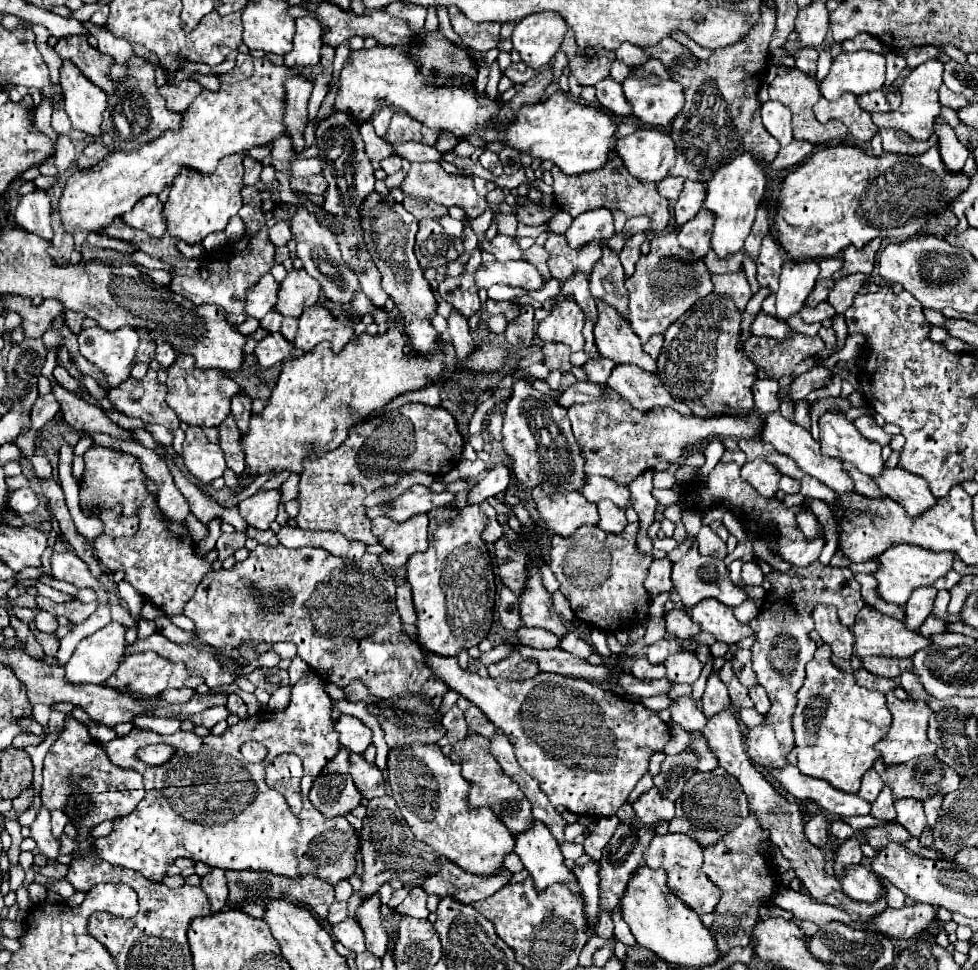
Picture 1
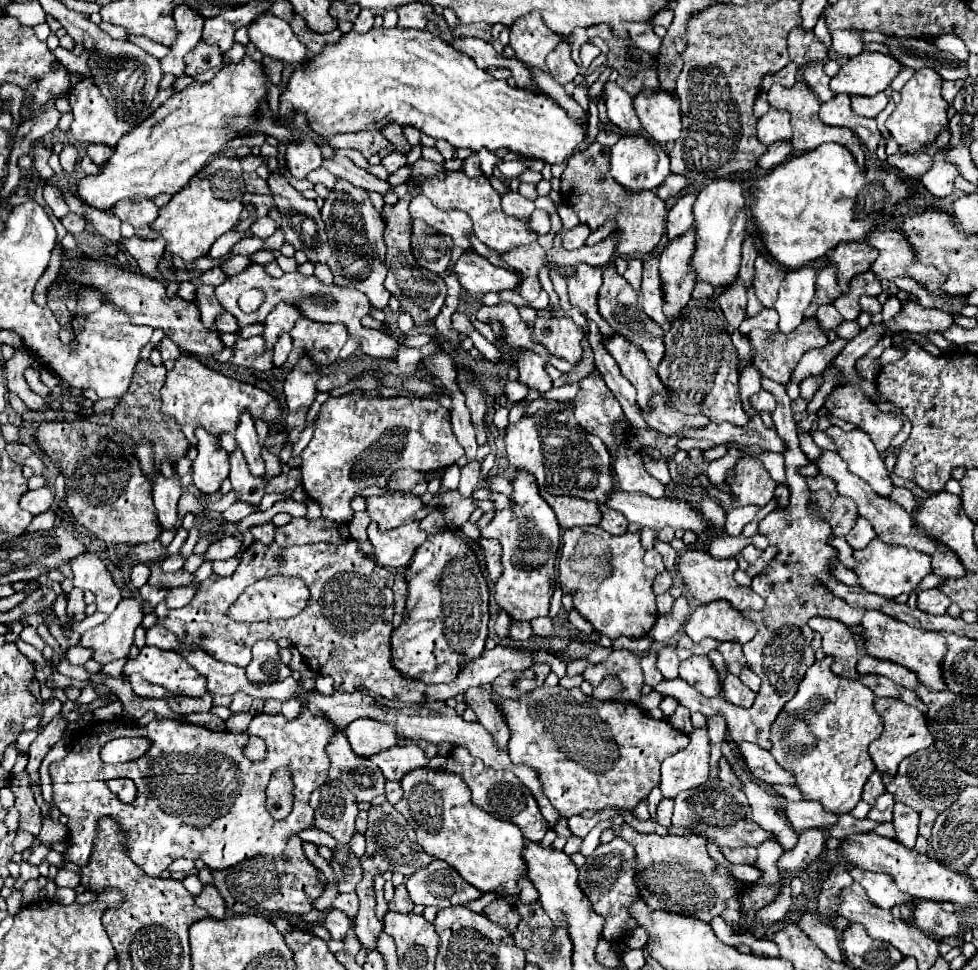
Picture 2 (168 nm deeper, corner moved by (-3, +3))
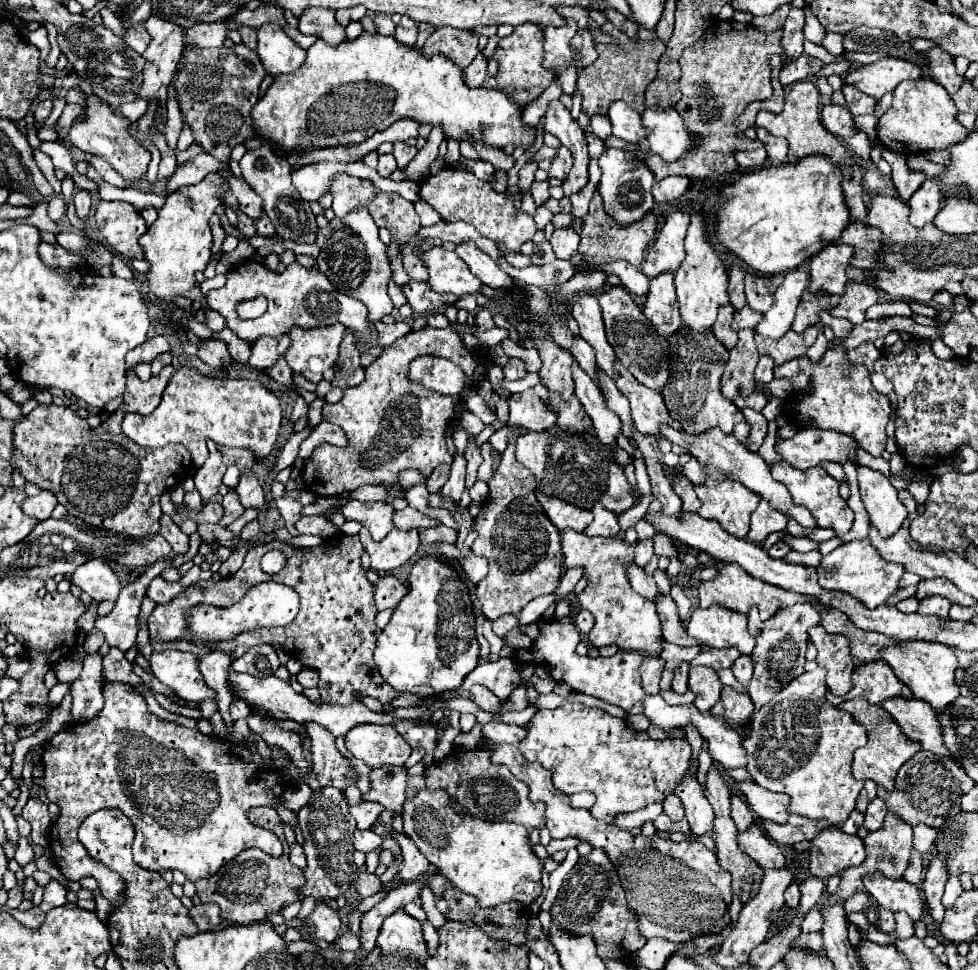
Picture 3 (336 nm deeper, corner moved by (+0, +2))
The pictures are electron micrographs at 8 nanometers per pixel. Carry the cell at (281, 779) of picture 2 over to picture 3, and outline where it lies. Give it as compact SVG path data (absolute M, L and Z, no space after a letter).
M256 807L250 811L250 819L256 821L258 827L274 831L284 845L284 853L273 858L258 848L250 848L236 856L211 877L198 879L196 891L202 901L210 901L220 905L222 919L228 919L238 925L250 925L264 921L268 915L280 913L284 905L300 901L300 889L306 883L302 869L294 867L288 859L288 843L284 836L284 827L280 815L270 807Z

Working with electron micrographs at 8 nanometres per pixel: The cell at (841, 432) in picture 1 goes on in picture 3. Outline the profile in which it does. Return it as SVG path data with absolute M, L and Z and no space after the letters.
M858 465L858 483L870 523L880 531L882 537L894 535L908 517L904 505L898 501L898 489L892 487L884 473L866 465Z

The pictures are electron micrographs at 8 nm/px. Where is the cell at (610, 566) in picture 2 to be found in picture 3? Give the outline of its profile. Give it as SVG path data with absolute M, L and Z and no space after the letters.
M574 529L562 531L562 555L564 567L582 567L588 577L586 589L578 595L580 609L586 609L594 615L594 627L588 633L588 639L594 647L618 645L620 649L642 651L648 655L658 655L662 651L662 627L656 613L656 605L638 597L628 581L628 569L634 563L634 543L626 543L618 537L588 537Z

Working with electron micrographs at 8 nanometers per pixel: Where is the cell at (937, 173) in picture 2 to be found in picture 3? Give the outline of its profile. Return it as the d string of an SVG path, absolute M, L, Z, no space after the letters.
M926 179L908 201L908 205L912 209L910 223L914 227L922 227L922 225L930 223L936 217L936 213L940 211L940 199L942 199L942 191L940 191L938 181Z

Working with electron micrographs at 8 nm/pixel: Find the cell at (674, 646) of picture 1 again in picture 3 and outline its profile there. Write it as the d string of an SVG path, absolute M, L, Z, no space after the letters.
M680 663L680 667L674 671L674 679L672 679L672 689L676 693L686 693L688 691L688 663Z

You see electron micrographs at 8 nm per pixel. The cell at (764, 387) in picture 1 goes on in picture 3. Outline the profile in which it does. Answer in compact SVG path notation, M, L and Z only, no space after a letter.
M754 391L750 397L746 397L746 399L742 399L742 397L736 397L734 399L734 403L742 409L742 407L750 407L750 409L754 409L754 411L762 411L764 409L764 405L768 403L768 399L762 395L762 393L758 393L758 391Z

